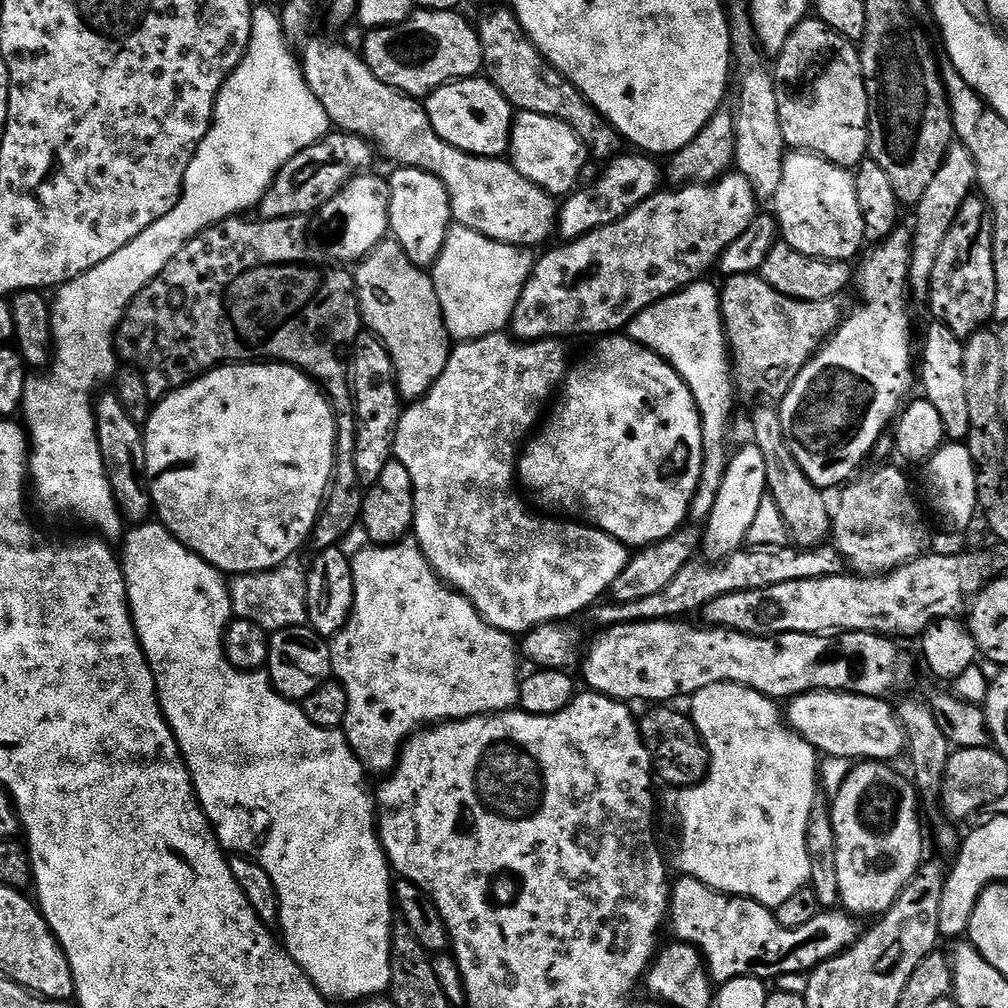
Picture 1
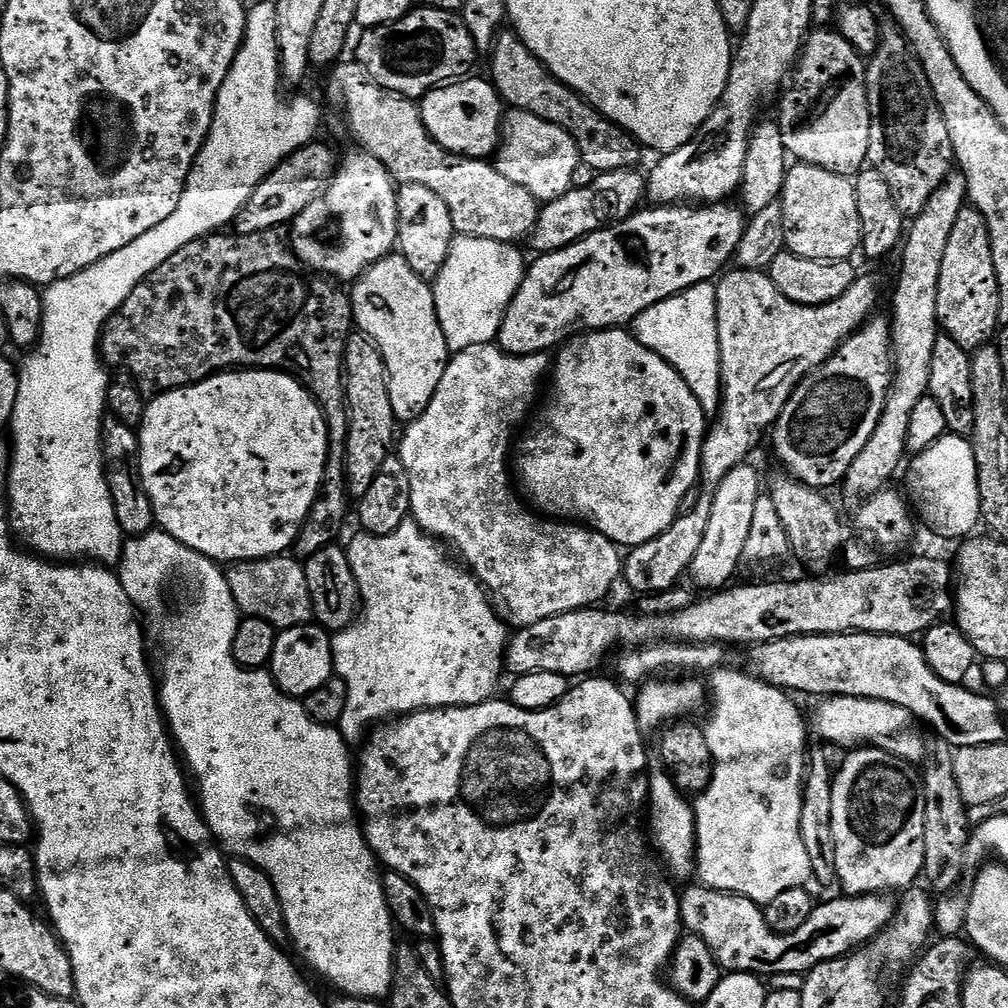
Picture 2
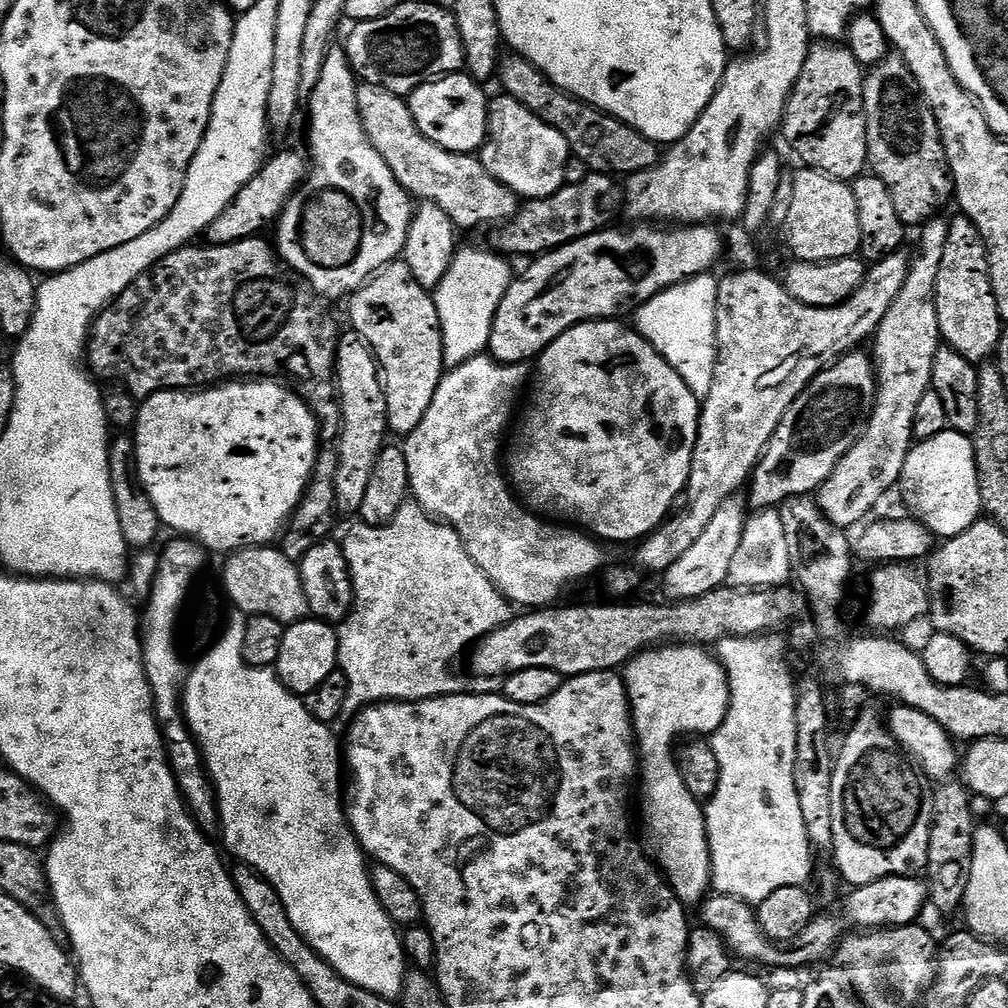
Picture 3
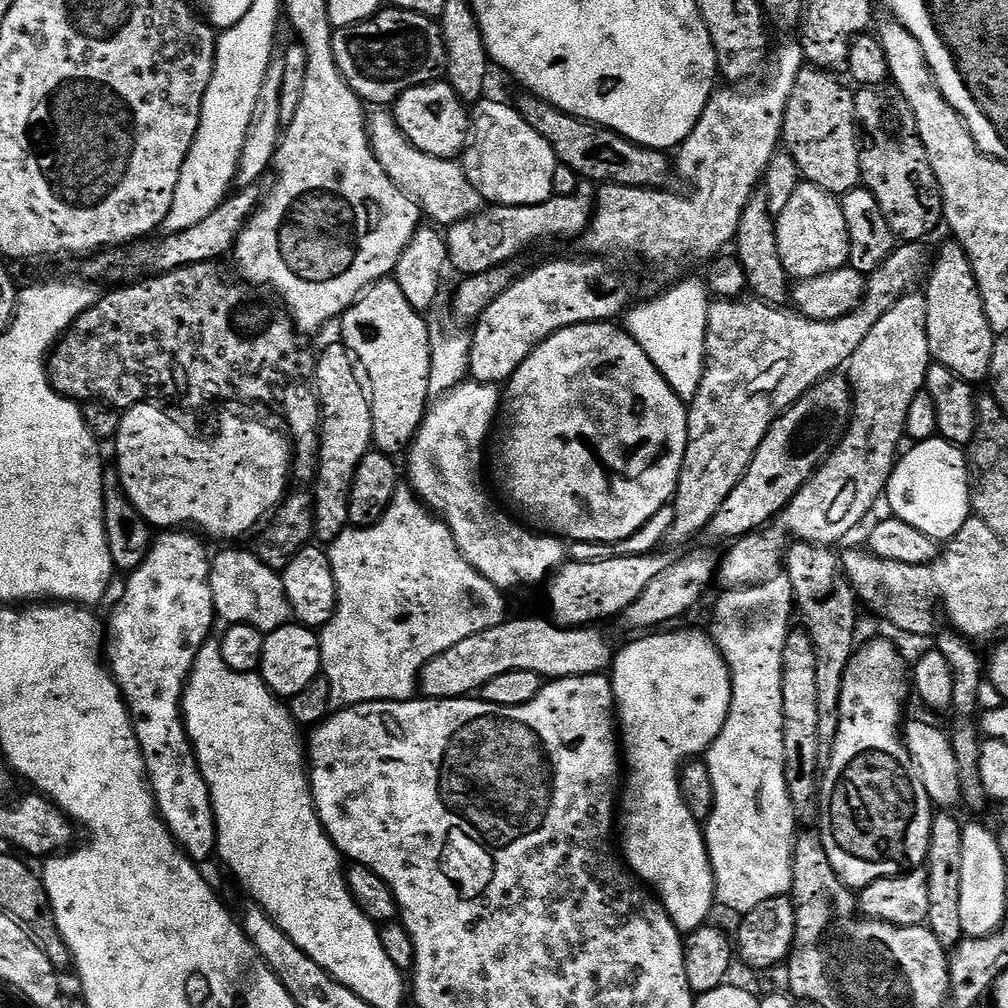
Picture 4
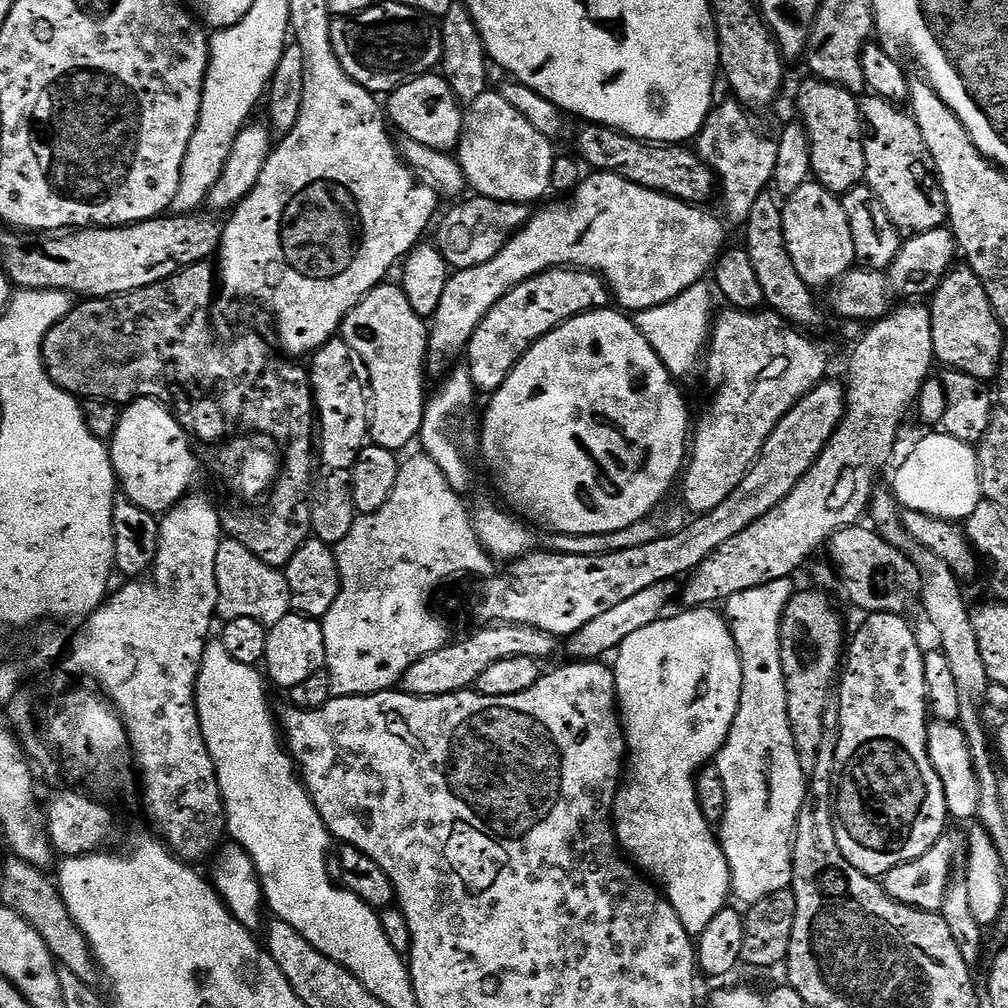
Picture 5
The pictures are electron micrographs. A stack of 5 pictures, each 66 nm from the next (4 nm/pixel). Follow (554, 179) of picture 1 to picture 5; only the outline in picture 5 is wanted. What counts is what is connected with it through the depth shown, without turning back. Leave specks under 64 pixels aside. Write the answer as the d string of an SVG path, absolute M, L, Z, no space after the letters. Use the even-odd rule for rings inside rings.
M489 90L482 94L482 98L478 98L473 104L467 105L466 115L464 118L464 133L460 136L458 145L458 159L460 169L464 171L464 178L469 189L473 193L488 196L492 200L505 200L506 202L514 202L515 204L526 204L529 206L535 205L535 200L540 200L547 193L553 191L551 186L551 171L554 169L555 160L558 157L557 153L552 152L553 141L549 137L544 136L538 130L534 130L534 126L530 126L530 122L526 122L524 115L518 110L514 110L514 106L510 106L510 102L506 102L506 98L502 98L499 91Z

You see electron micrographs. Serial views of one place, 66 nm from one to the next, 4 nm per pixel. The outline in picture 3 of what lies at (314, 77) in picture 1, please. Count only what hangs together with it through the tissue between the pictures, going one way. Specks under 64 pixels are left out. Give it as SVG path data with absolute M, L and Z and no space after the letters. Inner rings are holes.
M361 83L356 89L356 101L364 132L374 150L382 154L386 166L390 166L393 178L413 197L442 206L457 229L476 228L479 224L496 226L512 220L520 212L521 197L502 186L502 182L488 173L475 155L448 152L430 142L430 138L418 130L408 109L407 99L401 93L387 92L385 88Z

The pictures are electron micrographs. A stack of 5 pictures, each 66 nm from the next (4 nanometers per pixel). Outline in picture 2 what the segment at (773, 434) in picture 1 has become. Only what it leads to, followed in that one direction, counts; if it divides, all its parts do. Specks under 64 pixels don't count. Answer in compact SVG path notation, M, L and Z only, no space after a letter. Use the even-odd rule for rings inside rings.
M787 474L779 475L772 480L770 495L778 510L778 520L786 532L791 555L796 555L802 563L812 568L824 568L835 556L837 559L841 555L846 543L840 512L824 497L827 495L821 489L806 486Z

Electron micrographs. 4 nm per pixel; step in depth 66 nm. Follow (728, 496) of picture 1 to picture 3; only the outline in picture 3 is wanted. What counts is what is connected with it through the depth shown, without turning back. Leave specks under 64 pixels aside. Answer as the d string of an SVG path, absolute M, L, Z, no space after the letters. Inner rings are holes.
M743 499L727 500L718 510L718 514L714 514L710 526L706 526L702 538L698 538L698 542L694 542L694 546L690 546L690 550L686 550L686 554L682 554L682 558L678 558L678 562L674 562L670 570L662 573L664 592L669 601L693 600L702 594L710 594L710 590L725 587L730 562L742 542L746 519L744 508L746 509L746 504Z

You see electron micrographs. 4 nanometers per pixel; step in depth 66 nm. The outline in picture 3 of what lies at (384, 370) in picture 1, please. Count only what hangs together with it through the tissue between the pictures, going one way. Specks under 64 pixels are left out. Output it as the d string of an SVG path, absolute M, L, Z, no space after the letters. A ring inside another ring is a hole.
M348 330L341 335L340 345L336 347L335 370L340 413L344 416L344 429L338 438L340 471L367 474L374 470L374 462L378 462L378 454L386 446L384 435L389 435L390 429L380 369L372 347L357 332Z

